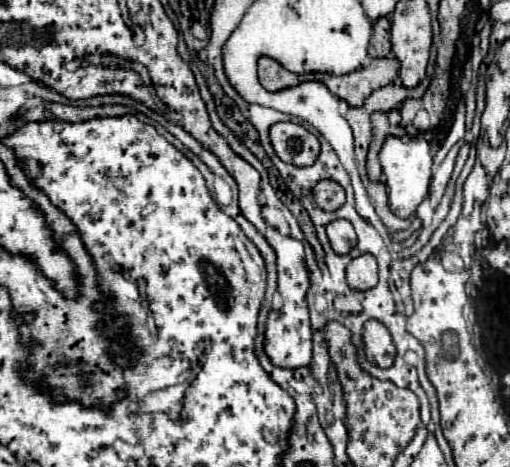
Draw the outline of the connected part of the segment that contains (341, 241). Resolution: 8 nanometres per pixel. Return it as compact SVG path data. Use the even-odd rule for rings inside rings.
M340 218L332 220L326 226L326 234L328 234L332 250L336 254L348 254L356 246L356 242L358 242L354 226L348 220L340 220Z

